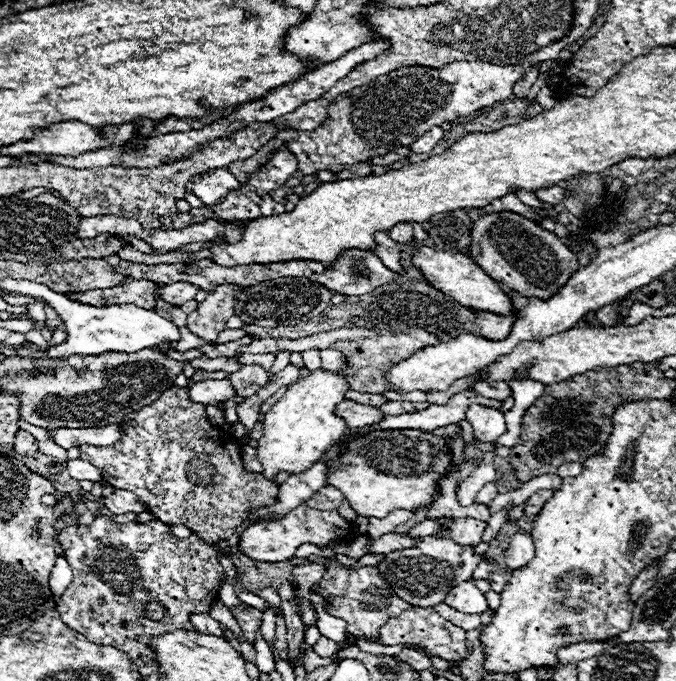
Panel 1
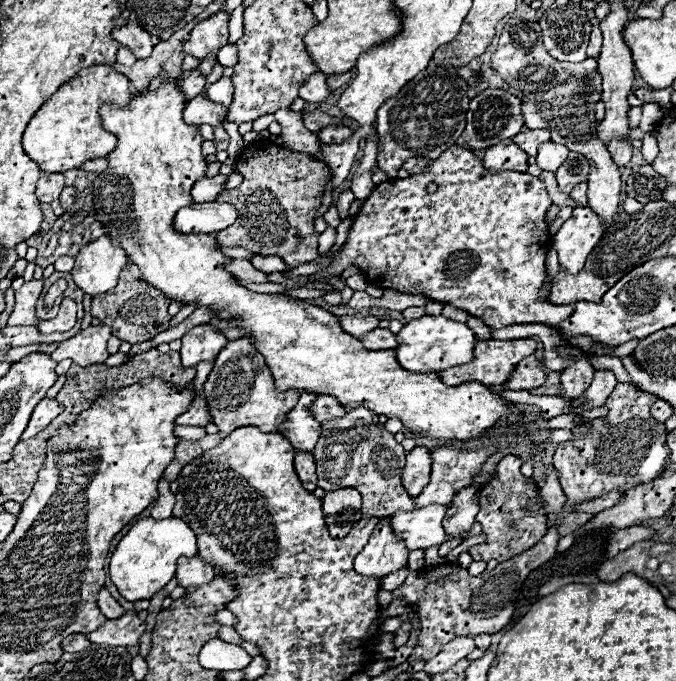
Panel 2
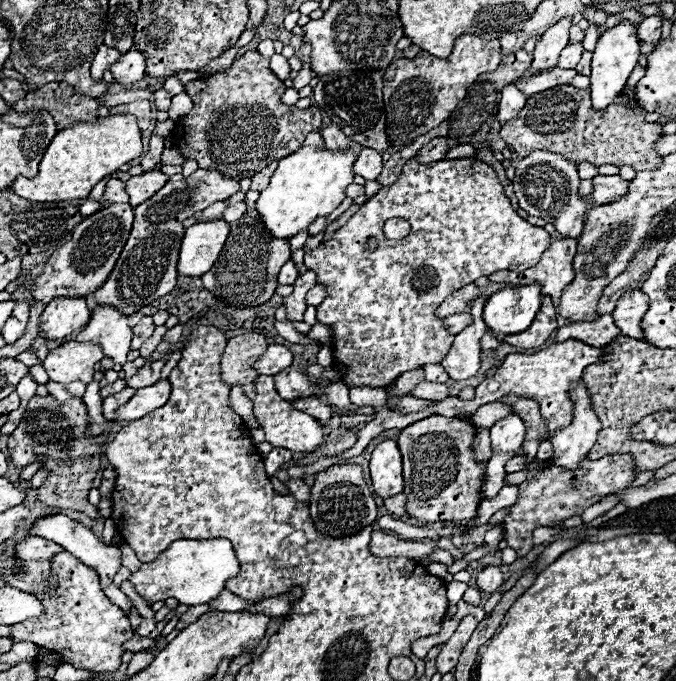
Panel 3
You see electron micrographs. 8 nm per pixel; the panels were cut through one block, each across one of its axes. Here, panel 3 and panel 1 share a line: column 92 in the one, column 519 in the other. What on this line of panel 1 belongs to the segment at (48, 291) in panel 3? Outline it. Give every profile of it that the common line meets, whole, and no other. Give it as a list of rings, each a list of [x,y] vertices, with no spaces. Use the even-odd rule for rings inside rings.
[[[492,212],[480,216],[472,222],[472,242],[470,258],[496,282],[504,288],[520,290],[524,298],[542,298],[556,294],[568,278],[578,270],[578,258],[560,238],[544,228],[538,222],[526,220],[516,212]]]

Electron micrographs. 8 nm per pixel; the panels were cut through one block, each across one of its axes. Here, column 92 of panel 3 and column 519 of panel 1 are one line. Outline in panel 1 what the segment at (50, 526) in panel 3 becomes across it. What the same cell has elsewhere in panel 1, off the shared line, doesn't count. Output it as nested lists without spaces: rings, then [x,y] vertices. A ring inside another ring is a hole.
[[[514,534],[510,536],[510,548],[508,548],[508,568],[516,570],[526,566],[534,558],[534,544],[530,534]]]

